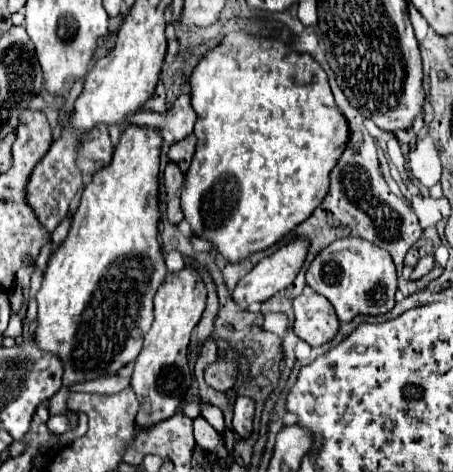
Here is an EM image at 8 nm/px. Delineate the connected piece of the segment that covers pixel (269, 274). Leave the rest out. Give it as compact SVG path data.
M300 238L300 240L292 240L290 244L278 248L278 250L276 250L274 254L270 254L268 258L260 260L260 262L238 282L238 286L236 286L234 294L232 294L234 300L236 300L236 304L238 304L238 306L244 306L244 308L252 308L252 306L256 306L256 304L262 304L262 302L268 300L270 296L274 296L276 292L284 290L286 286L290 286L290 284L294 282L296 274L300 272L304 260L306 260L308 248L310 248L308 240Z

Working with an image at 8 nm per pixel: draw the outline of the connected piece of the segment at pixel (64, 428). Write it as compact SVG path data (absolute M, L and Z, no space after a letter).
M65 415L51 416L46 424L54 435L60 435L70 430L69 420Z

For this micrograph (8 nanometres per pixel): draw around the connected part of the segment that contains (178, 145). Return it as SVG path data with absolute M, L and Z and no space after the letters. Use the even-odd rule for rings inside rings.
M190 134L188 138L184 138L184 140L180 140L180 142L174 142L174 144L170 146L168 156L170 156L172 162L176 162L176 164L186 172L188 166L190 166L190 162L192 162L194 148L196 148L196 136Z

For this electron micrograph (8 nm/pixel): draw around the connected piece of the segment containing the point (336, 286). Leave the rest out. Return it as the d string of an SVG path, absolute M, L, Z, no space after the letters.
M344 238L326 246L310 264L306 272L306 284L326 296L334 306L340 322L352 322L356 316L380 316L394 308L396 300L396 268L390 254L364 240L364 238Z

